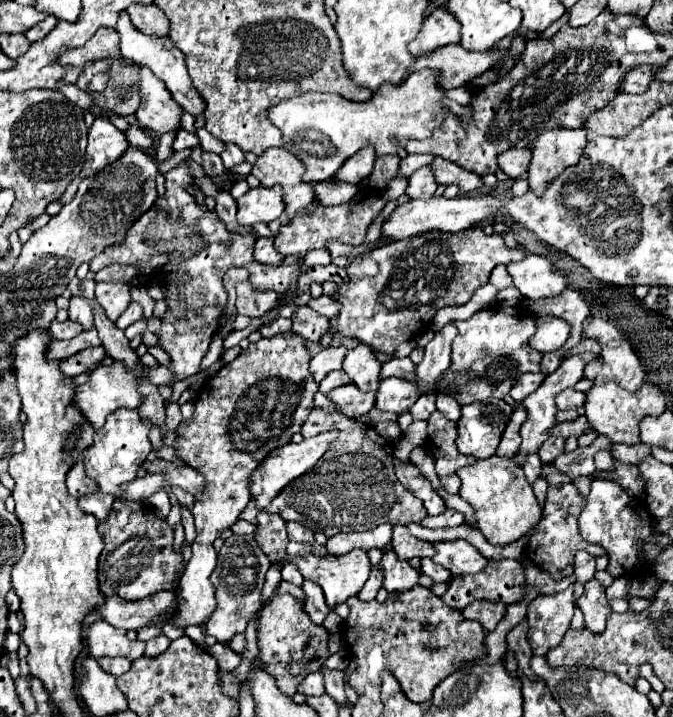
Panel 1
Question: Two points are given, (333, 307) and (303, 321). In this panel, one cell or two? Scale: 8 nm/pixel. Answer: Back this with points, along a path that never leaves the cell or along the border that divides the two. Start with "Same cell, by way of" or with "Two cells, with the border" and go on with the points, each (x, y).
Two cells, with the border (307, 305), (308, 307), (311, 307), (314, 311), (320, 313), (320, 315), (323, 315), (325, 316), (325, 318), (328, 318), (330, 320)

